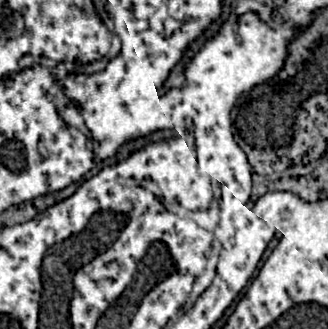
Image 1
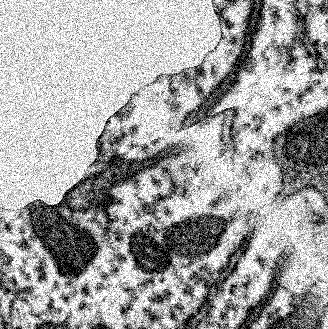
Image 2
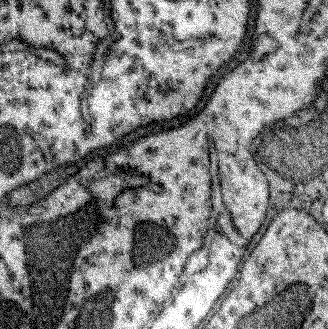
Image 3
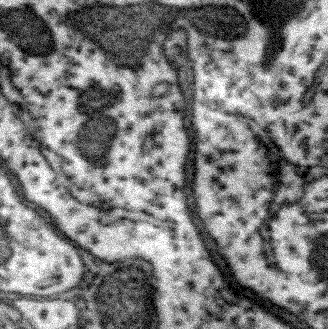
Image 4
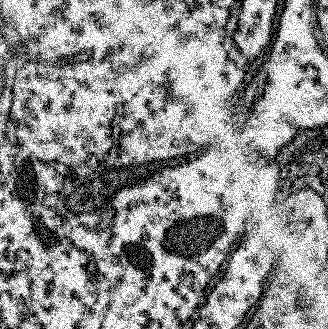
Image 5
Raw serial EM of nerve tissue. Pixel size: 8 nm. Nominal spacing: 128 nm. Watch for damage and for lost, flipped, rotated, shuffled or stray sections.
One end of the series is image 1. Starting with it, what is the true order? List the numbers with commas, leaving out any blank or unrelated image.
1, 3, 4, 2, 5

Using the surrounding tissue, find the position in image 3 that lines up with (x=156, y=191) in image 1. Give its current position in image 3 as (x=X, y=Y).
(x=144, y=172)

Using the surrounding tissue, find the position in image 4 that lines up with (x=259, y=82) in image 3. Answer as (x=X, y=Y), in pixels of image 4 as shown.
(x=211, y=281)

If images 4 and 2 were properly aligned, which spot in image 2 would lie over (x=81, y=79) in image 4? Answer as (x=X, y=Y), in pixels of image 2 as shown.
(x=132, y=275)

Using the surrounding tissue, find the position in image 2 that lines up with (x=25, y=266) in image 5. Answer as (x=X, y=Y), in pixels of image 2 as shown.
(x=39, y=262)

